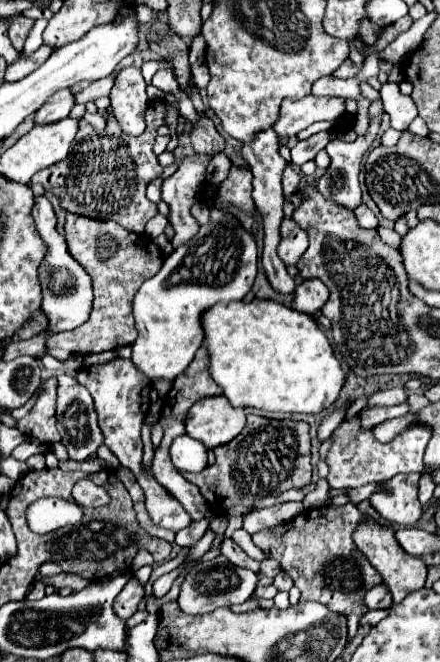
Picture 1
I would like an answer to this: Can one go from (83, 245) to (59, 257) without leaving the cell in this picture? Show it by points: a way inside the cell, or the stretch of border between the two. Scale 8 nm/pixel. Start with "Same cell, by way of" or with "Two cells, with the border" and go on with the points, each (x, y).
Two cells, with the border (51, 337), (57, 333), (70, 331), (84, 325), (90, 317), (94, 301), (91, 276), (87, 273), (85, 267), (69, 253), (67, 240), (63, 232)

